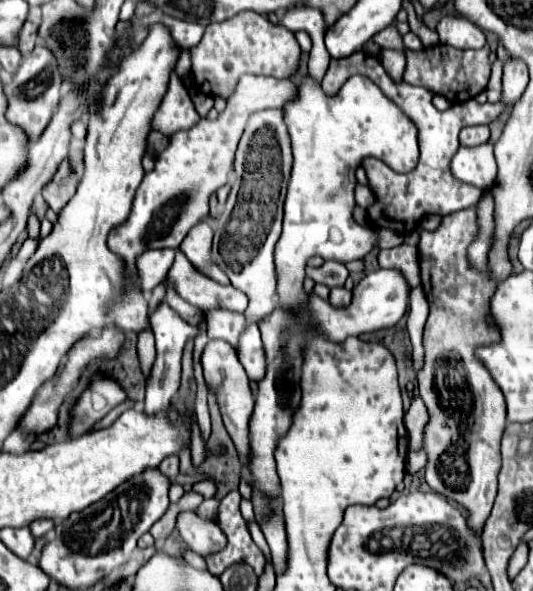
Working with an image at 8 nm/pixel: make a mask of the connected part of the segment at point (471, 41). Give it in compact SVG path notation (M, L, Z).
M443 16L437 24L437 34L441 44L455 48L483 48L485 34L479 26L461 16Z

